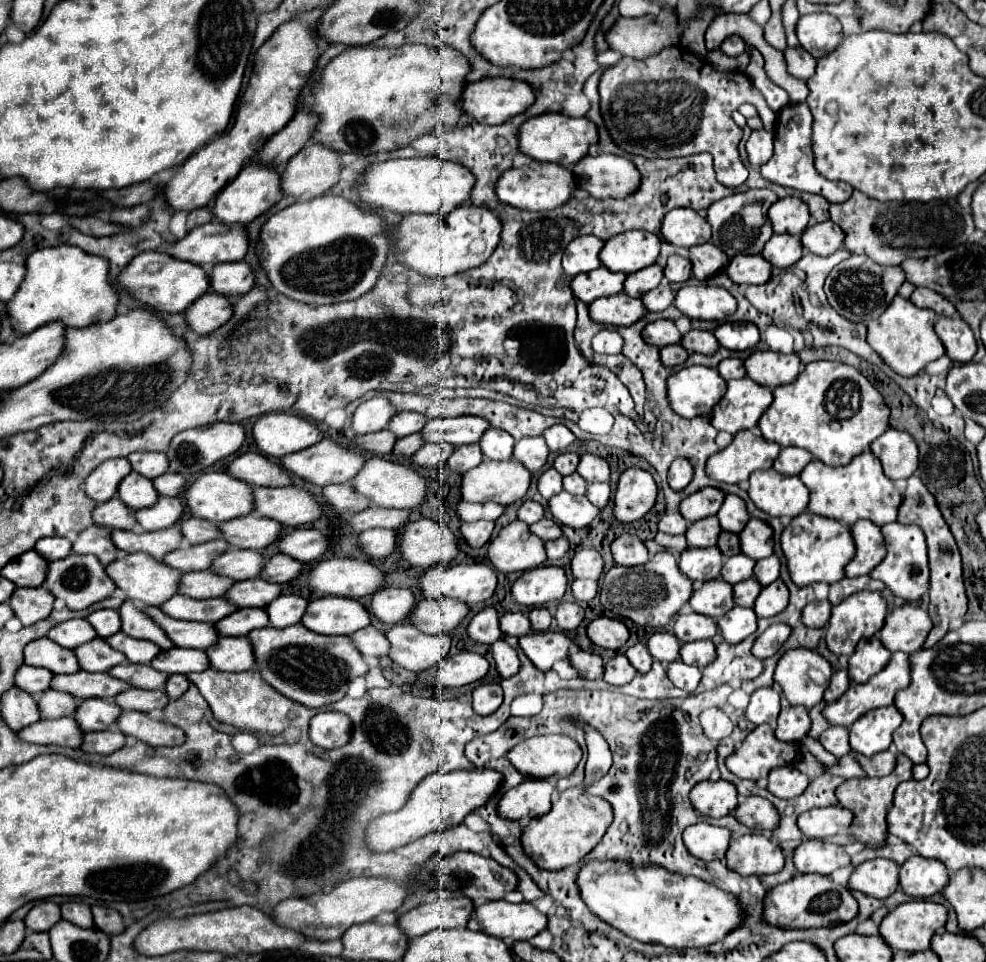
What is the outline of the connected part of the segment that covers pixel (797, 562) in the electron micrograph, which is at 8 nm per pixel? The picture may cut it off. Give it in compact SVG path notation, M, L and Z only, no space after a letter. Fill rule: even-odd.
M804 511L792 519L782 533L782 551L788 559L788 571L798 587L806 587L818 581L836 583L842 577L842 567L854 559L854 539L850 539L850 527L834 523L834 519L822 519L812 511Z

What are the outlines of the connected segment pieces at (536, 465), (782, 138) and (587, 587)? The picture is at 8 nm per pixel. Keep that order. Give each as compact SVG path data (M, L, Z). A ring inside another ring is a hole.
M538 435L534 439L516 441L514 459L522 461L534 473L538 473L548 463L548 455L550 455L550 449L546 447L546 441L542 439L542 435Z
M790 103L782 111L778 111L778 119L776 119L776 127L774 127L774 135L776 135L774 137L774 155L768 163L764 163L760 167L760 173L764 179L778 183L782 187L816 193L816 195L826 197L830 203L844 203L846 199L850 199L854 189L850 189L848 183L832 183L814 169L810 127L812 127L812 115L810 115L810 109L806 107L806 103Z
M592 579L574 581L572 583L572 593L574 593L576 601L580 601L580 603L592 601L598 595L598 581L592 581Z

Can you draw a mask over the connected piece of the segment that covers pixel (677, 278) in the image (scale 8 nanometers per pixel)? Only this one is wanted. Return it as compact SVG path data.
M670 255L666 269L664 269L664 277L670 283L686 283L686 279L692 277L690 259L684 255Z

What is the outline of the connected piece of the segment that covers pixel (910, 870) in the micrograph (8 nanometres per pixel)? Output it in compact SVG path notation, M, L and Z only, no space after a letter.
M912 855L900 867L900 887L910 897L926 899L942 891L950 881L946 865L938 859L926 859L922 855Z

